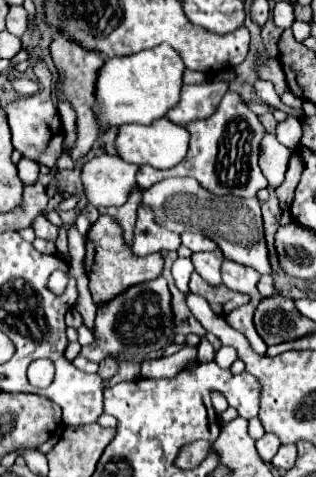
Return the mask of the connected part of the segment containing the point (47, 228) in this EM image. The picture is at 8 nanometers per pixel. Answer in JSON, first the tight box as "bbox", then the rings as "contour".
{"bbox":[32,214,60,240],"contour":[[[40,214],[40,216],[34,220],[32,228],[34,228],[36,236],[38,236],[38,238],[44,238],[44,240],[56,240],[56,238],[58,238],[58,232],[60,232],[60,228],[54,226],[52,222],[48,222],[44,214]]]}

